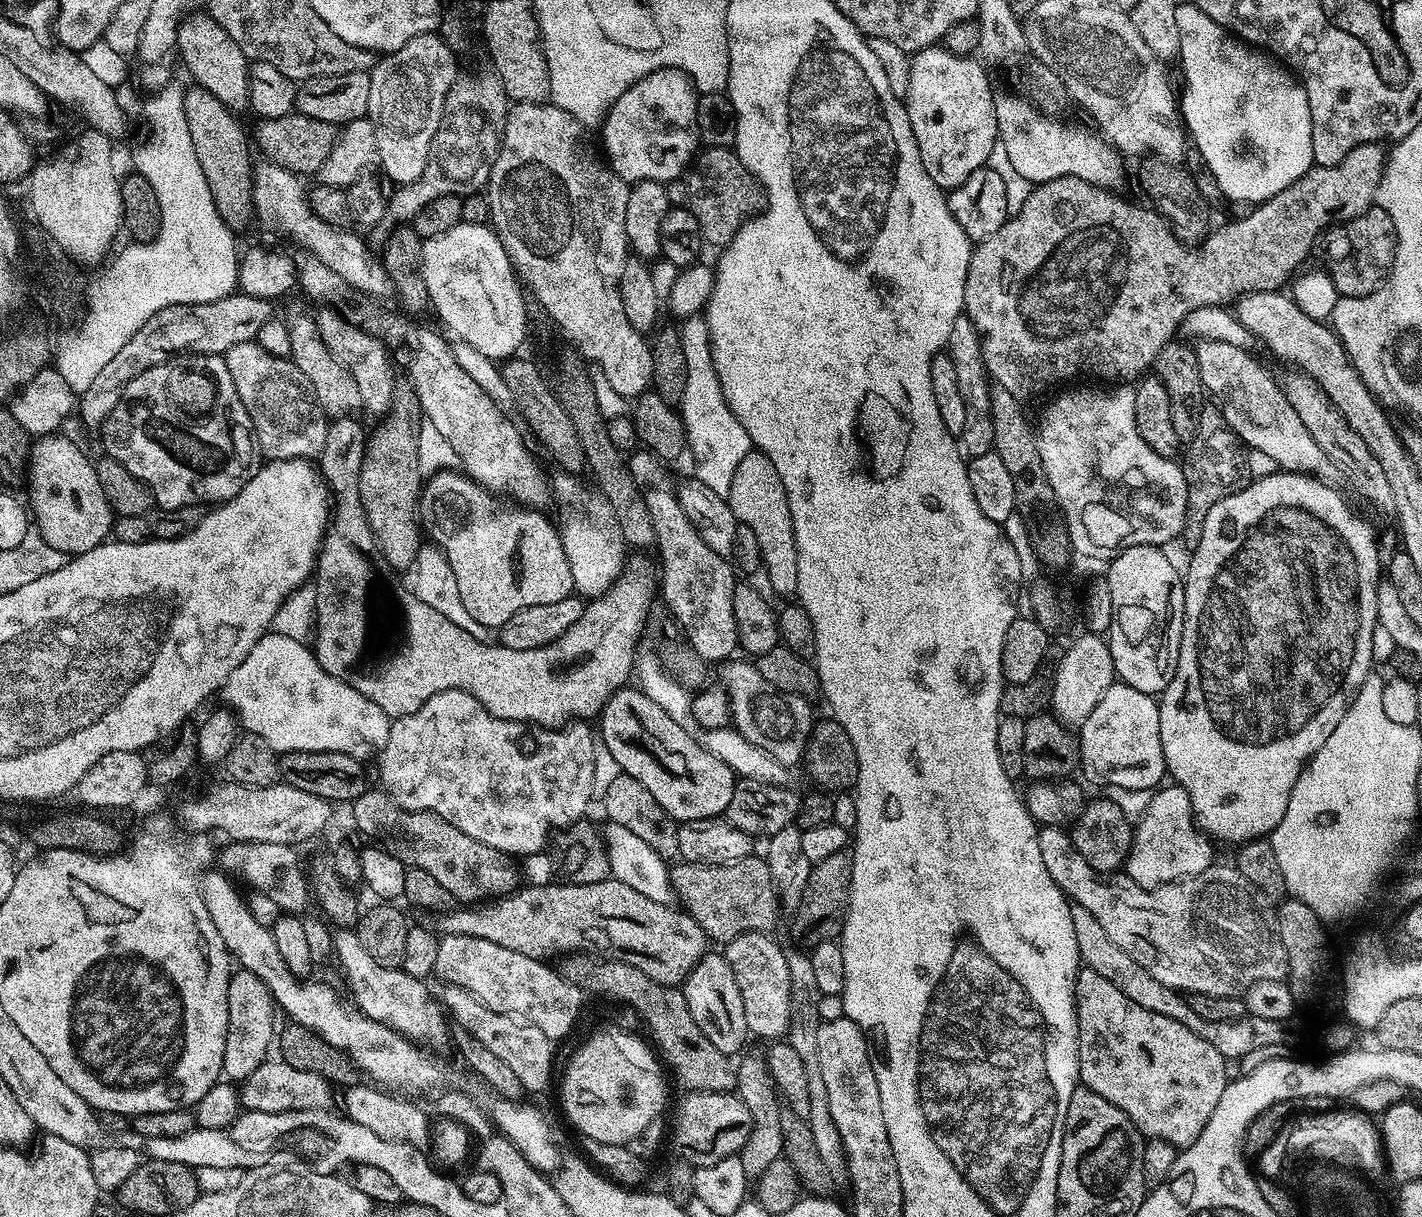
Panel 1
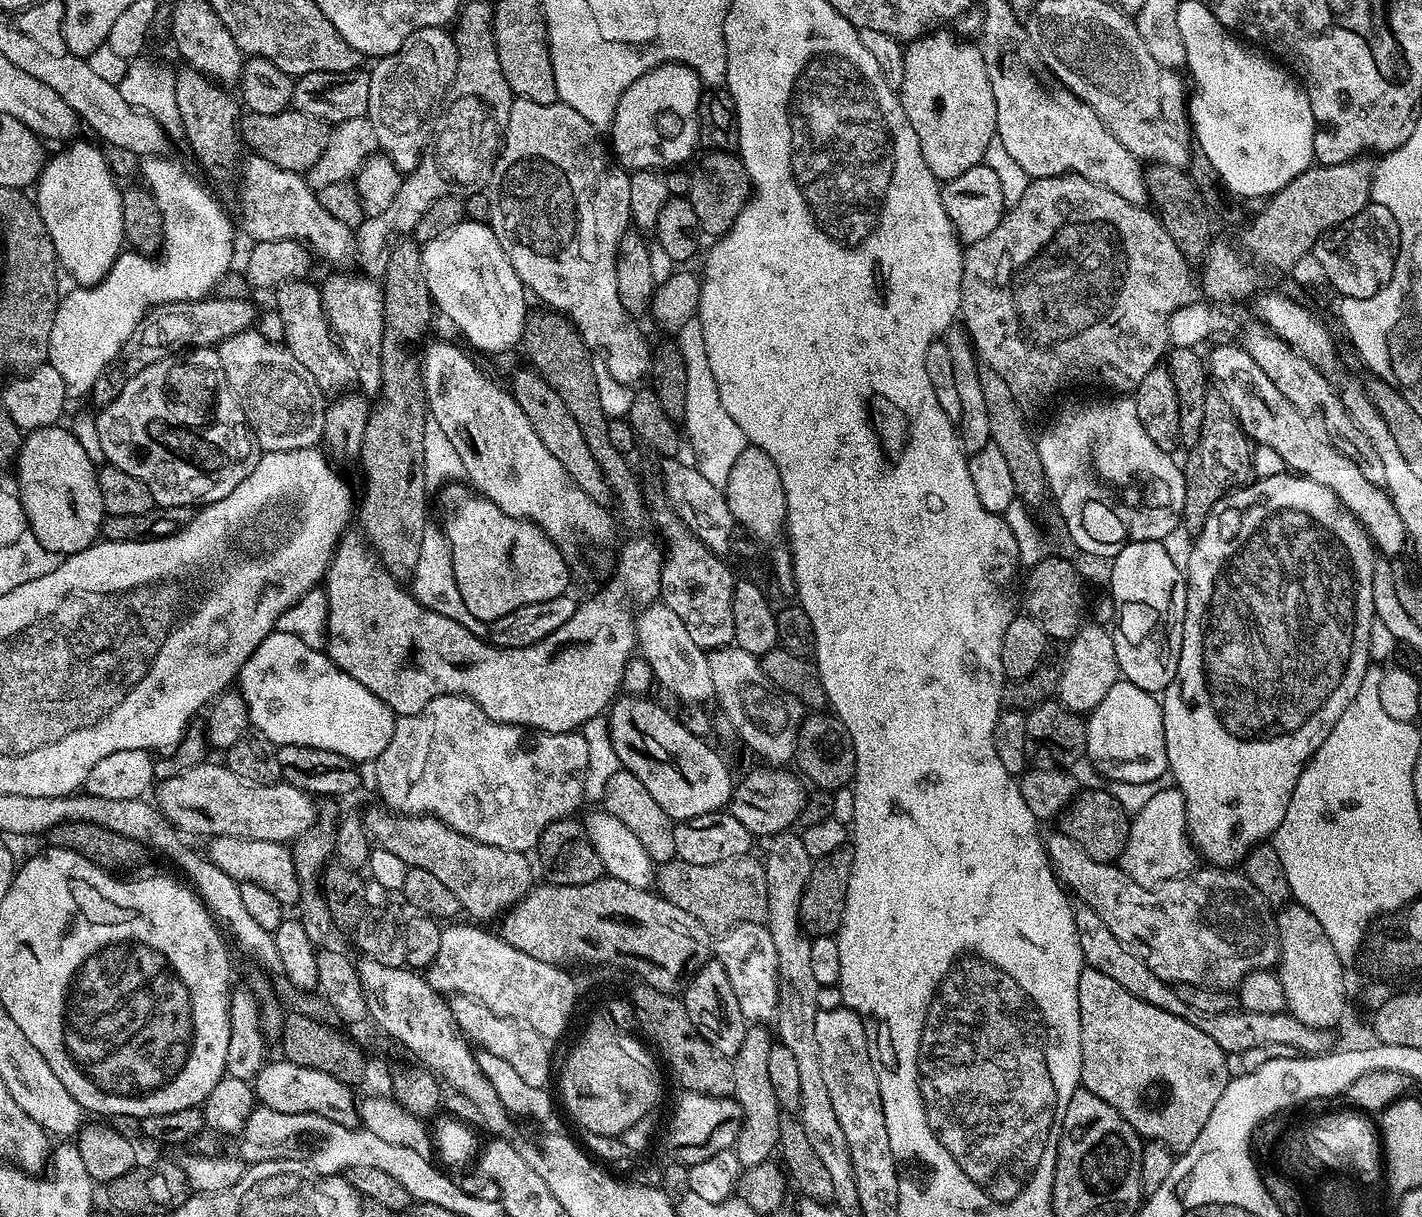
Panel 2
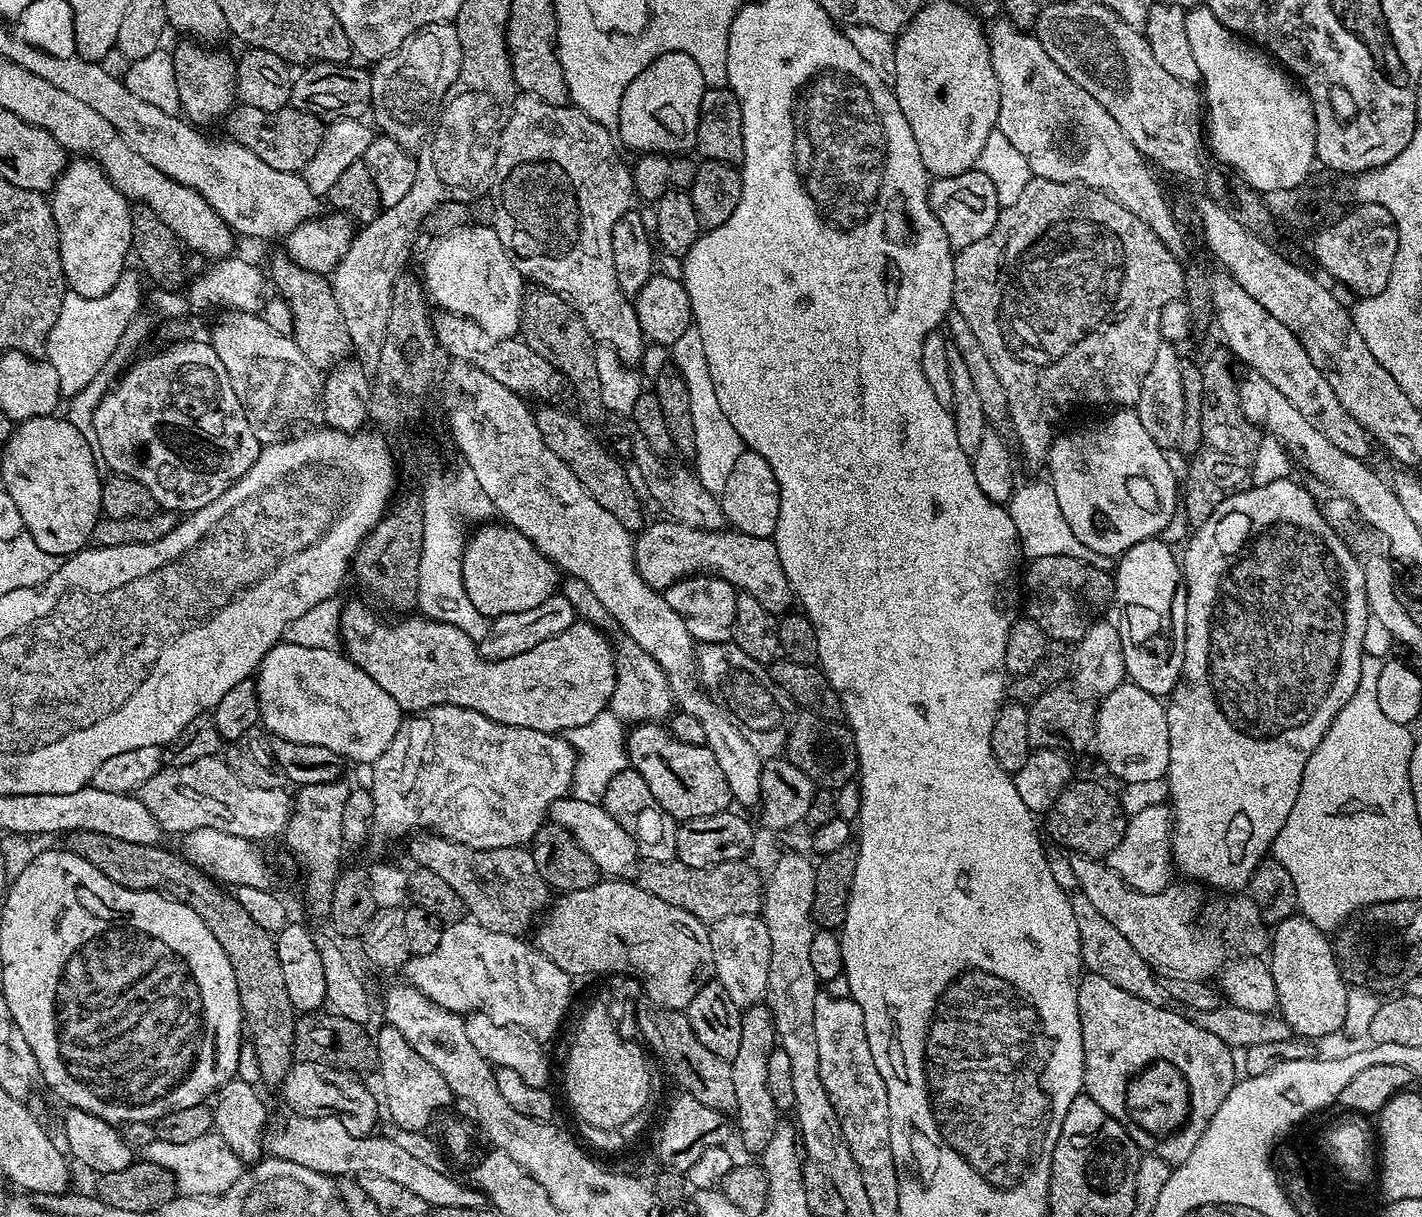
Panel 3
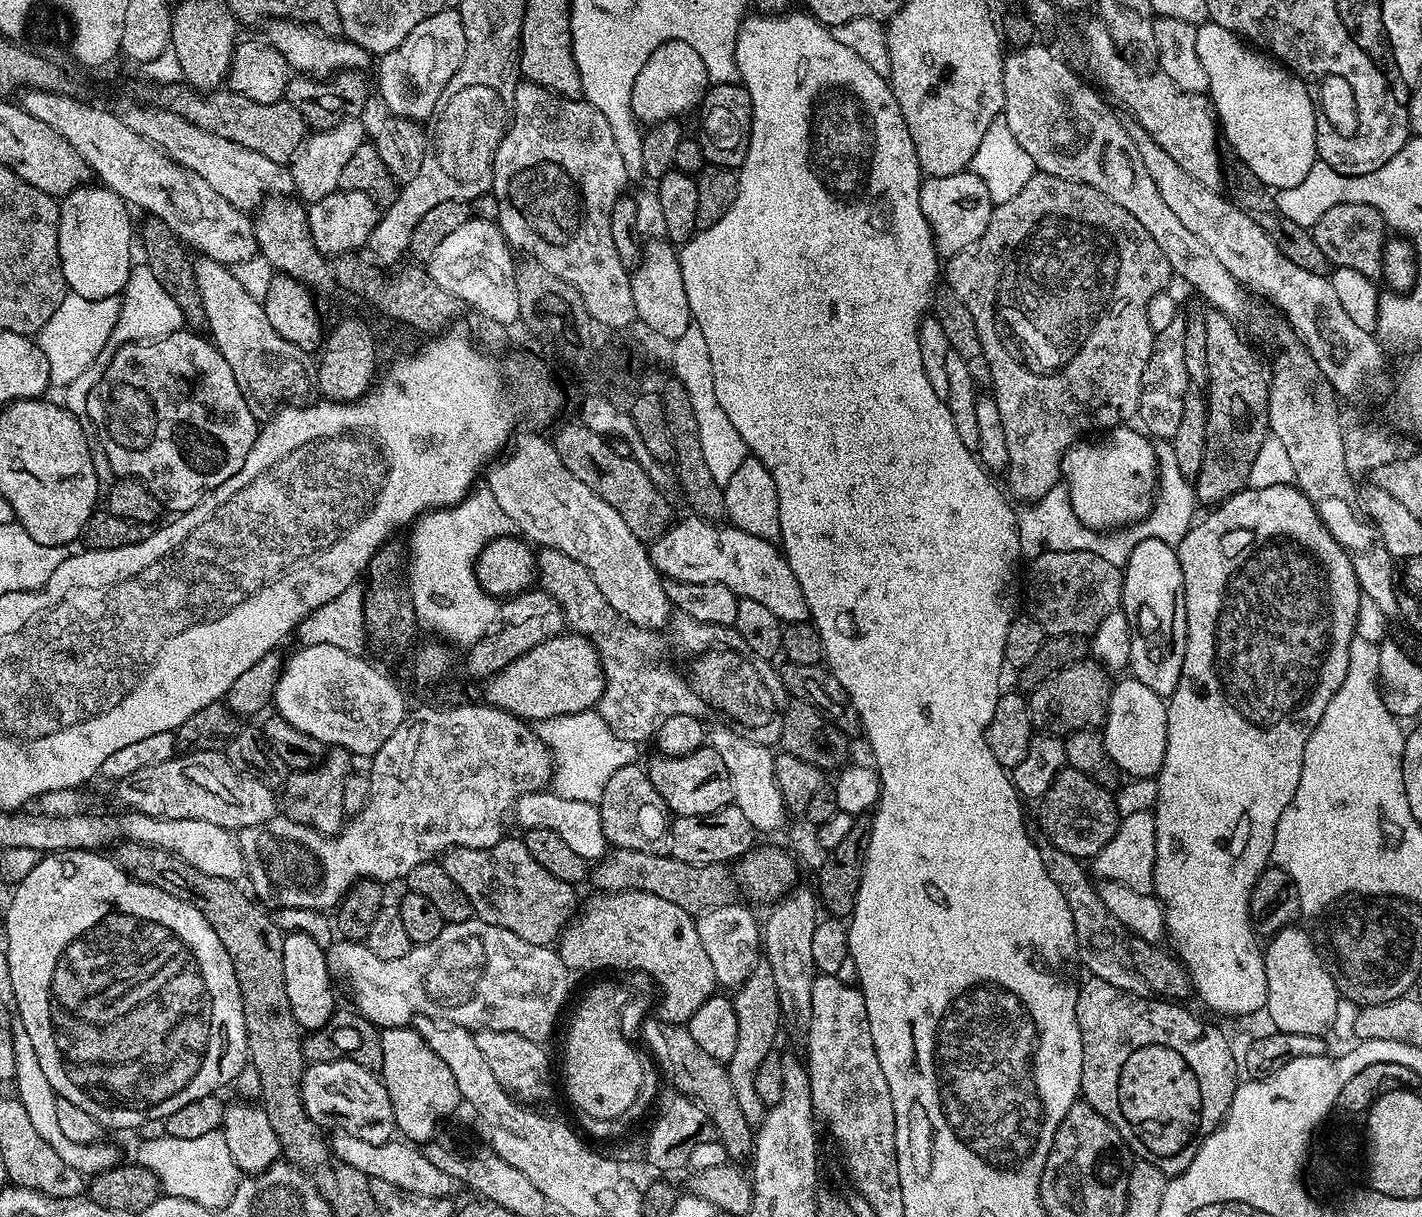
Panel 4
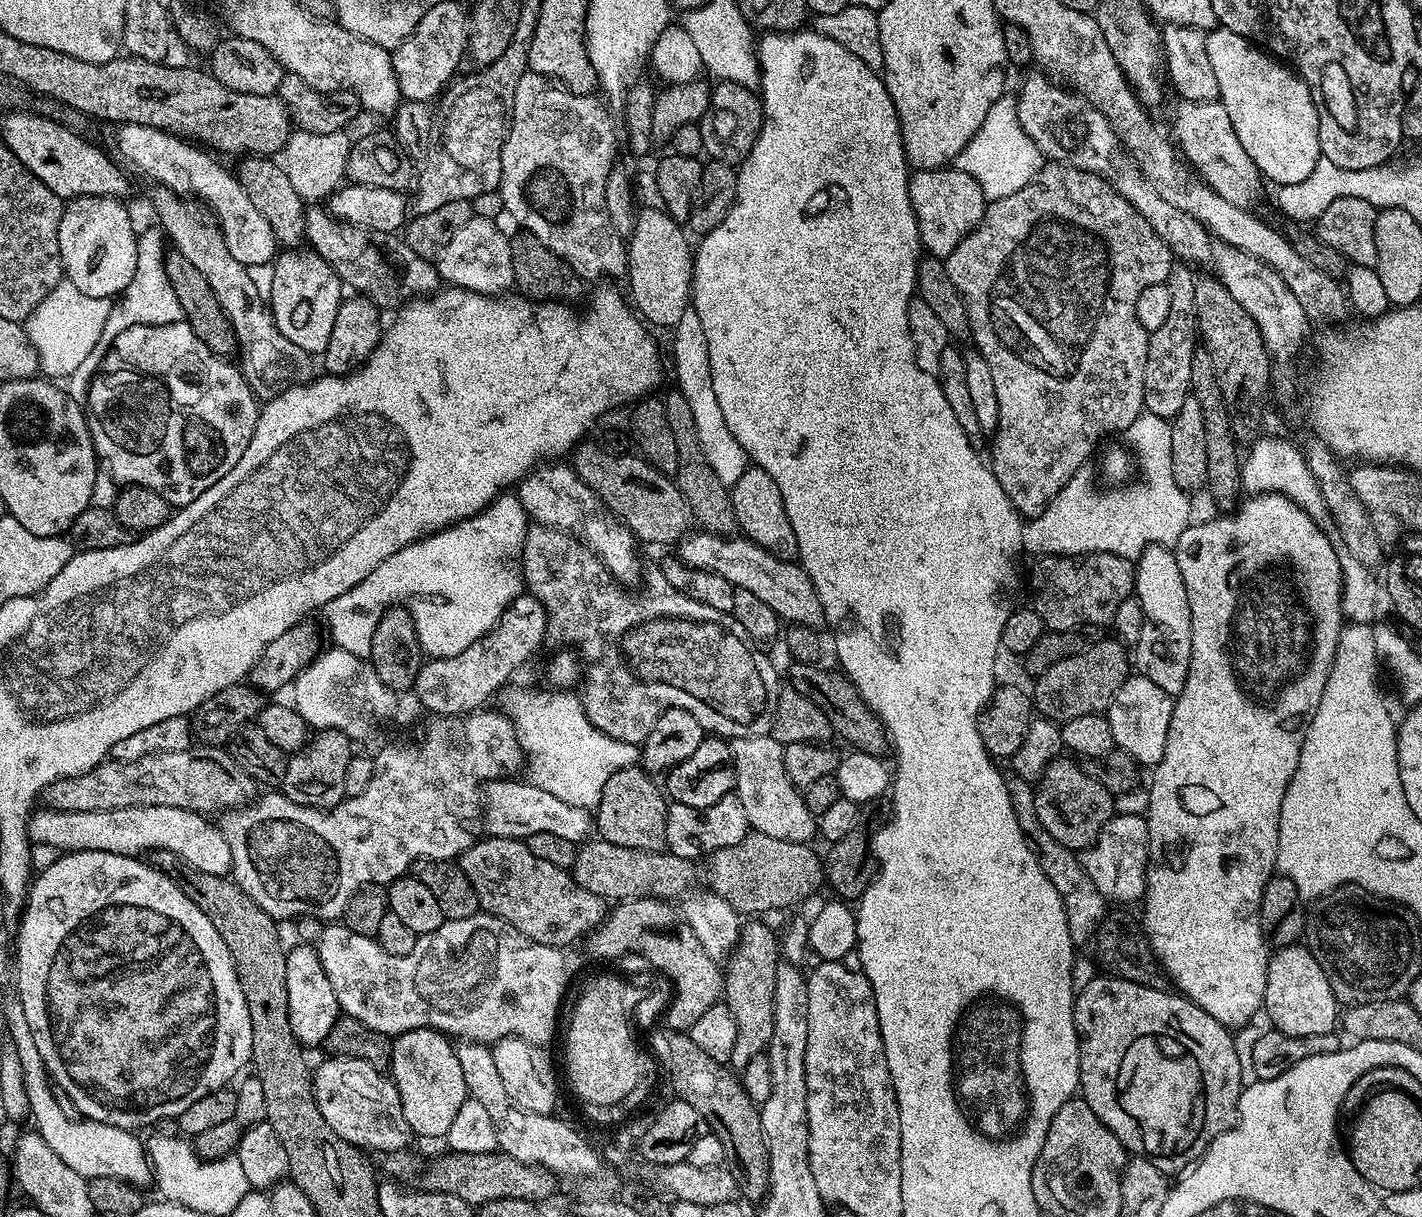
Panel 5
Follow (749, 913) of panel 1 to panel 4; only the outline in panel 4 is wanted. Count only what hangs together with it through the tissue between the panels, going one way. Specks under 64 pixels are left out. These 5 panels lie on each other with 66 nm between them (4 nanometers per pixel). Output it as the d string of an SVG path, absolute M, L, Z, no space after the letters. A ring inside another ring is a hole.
M617 848L609 851L602 859L595 861L590 868L590 884L600 892L649 892L658 894L658 898L666 898L666 902L674 902L674 906L682 906L682 910L699 914L709 908L717 908L723 904L733 903L737 899L738 889L736 877L731 867L723 864L691 864L676 860L671 854L659 856L649 852L639 852L629 848Z

